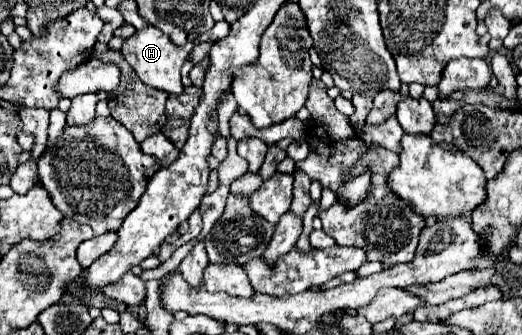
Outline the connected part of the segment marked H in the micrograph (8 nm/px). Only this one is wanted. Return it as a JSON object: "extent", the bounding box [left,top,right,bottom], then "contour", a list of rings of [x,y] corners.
{"extent":[122,26,194,94],"contour":[[[148,26],[144,30],[138,30],[132,38],[126,38],[126,42],[122,46],[122,56],[126,58],[126,62],[134,68],[134,72],[146,86],[164,90],[168,94],[182,94],[184,86],[182,86],[182,78],[180,78],[180,70],[182,70],[182,64],[186,62],[188,54],[192,52],[192,46],[194,44],[186,44],[186,46],[178,48],[168,40],[168,36],[162,30]]]}

